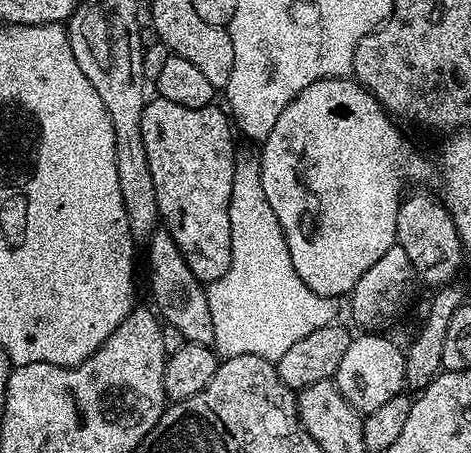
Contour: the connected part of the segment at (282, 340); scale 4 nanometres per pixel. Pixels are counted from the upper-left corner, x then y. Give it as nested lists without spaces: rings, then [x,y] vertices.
[[[245,150],[233,159],[233,183],[231,184],[231,200],[229,201],[229,219],[231,220],[231,268],[219,280],[208,283],[209,303],[211,304],[211,320],[215,323],[213,349],[222,359],[231,356],[263,356],[263,360],[276,363],[287,352],[299,344],[305,336],[330,325],[334,321],[333,306],[330,299],[319,296],[303,284],[299,272],[295,272],[295,264],[291,264],[291,252],[287,248],[287,240],[283,236],[283,228],[279,228],[279,220],[275,212],[271,212],[271,204],[267,204],[267,195],[263,192],[263,176],[261,160],[256,153]]]

